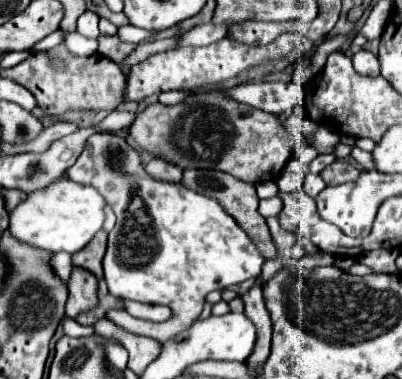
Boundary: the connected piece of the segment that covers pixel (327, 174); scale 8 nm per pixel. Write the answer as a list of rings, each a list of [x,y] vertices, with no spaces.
[[[336,159],[336,161],[326,167],[320,175],[327,185],[336,186],[344,184],[346,181],[354,181],[354,179],[359,177],[360,171],[352,165]]]

